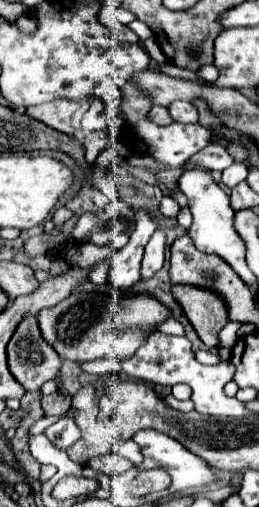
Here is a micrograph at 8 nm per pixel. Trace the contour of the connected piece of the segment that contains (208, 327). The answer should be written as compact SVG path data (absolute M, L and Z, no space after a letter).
M173 285L171 295L181 305L199 339L207 347L215 347L219 331L227 325L227 309L221 297L191 285Z

